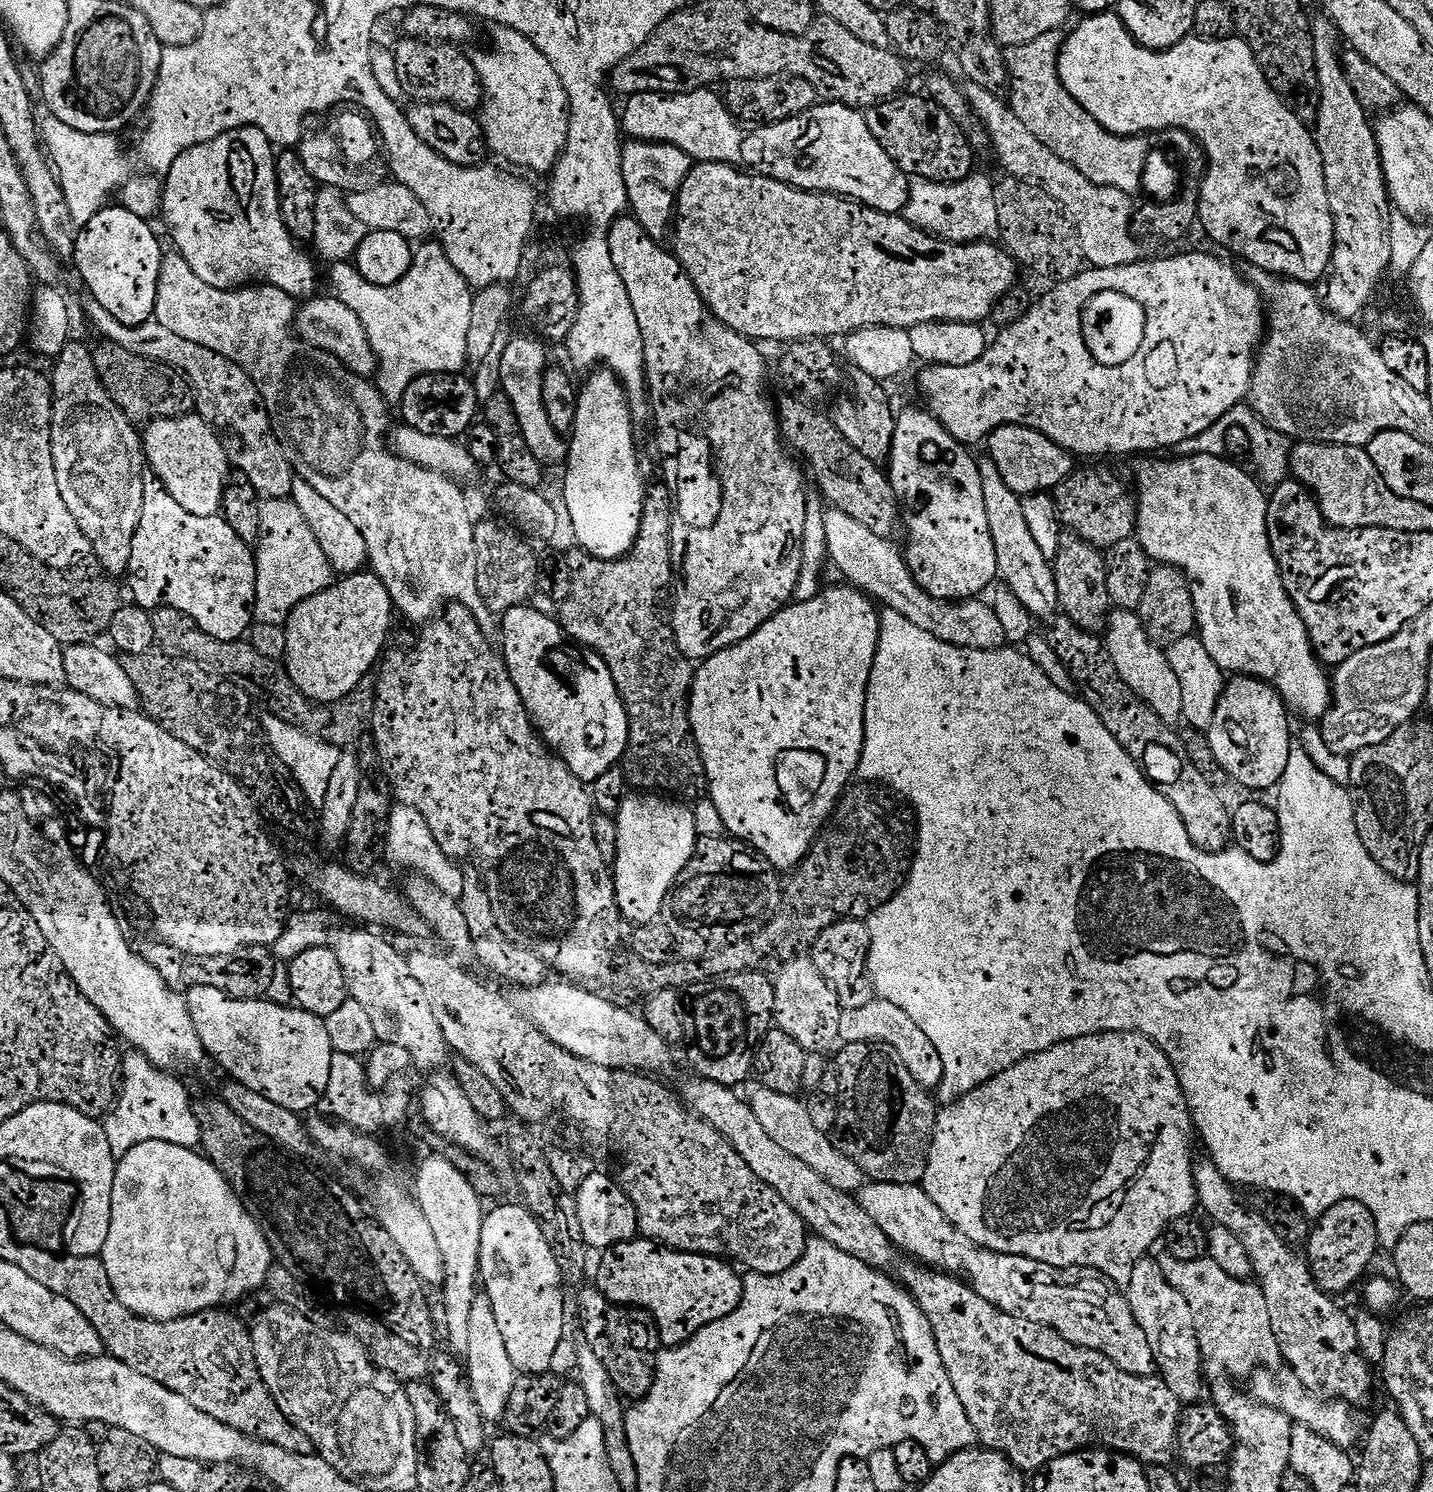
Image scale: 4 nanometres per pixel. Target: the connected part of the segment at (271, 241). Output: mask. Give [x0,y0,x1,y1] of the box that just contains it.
[162,128,317,298]

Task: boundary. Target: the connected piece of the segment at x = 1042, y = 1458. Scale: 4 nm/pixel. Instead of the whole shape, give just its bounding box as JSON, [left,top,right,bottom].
[899,1262,1182,1474]

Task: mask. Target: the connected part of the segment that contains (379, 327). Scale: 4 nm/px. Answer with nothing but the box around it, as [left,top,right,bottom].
[331,242,474,402]

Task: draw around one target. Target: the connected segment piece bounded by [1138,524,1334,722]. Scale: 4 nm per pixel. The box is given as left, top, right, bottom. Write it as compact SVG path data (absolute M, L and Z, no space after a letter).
M1138 524L1138 539L1151 561L1182 569L1194 585L1192 597L1196 602L1200 641L1225 673L1267 680L1295 715L1297 712L1308 720L1323 721L1334 704L1334 684L1329 673L1328 676L1324 673L1325 665L1316 655L1308 627L1282 582L1269 533L1265 536L1156 536L1156 526Z

